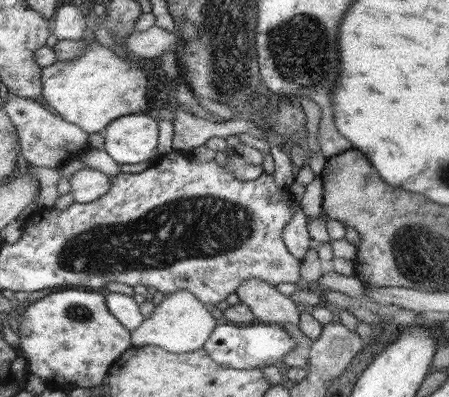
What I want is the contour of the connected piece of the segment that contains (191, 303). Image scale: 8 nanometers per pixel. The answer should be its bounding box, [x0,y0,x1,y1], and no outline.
[134,290,217,354]

